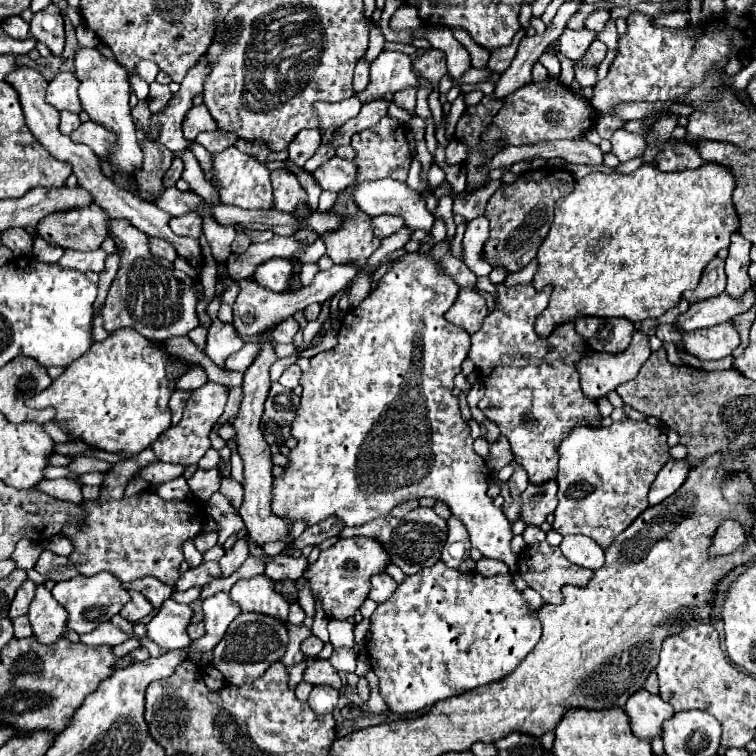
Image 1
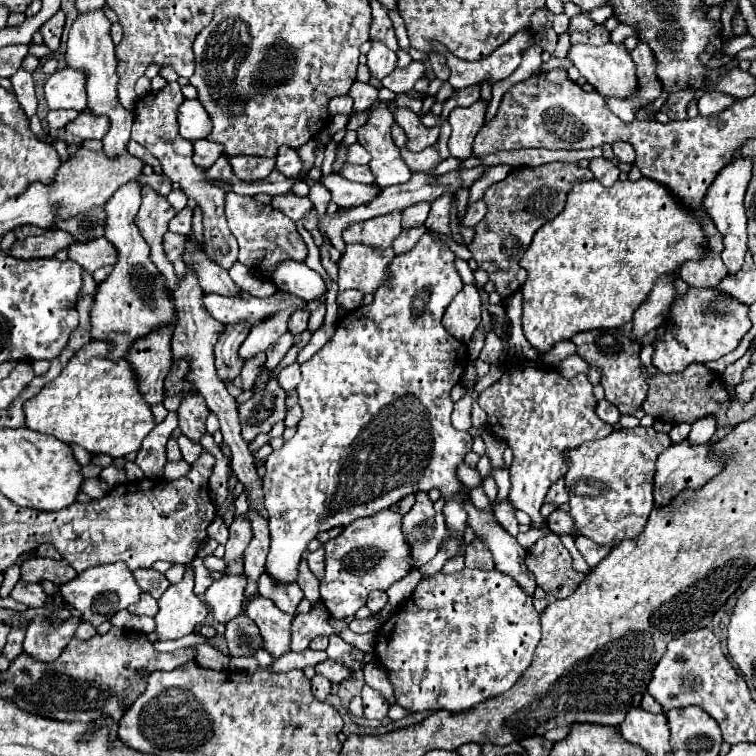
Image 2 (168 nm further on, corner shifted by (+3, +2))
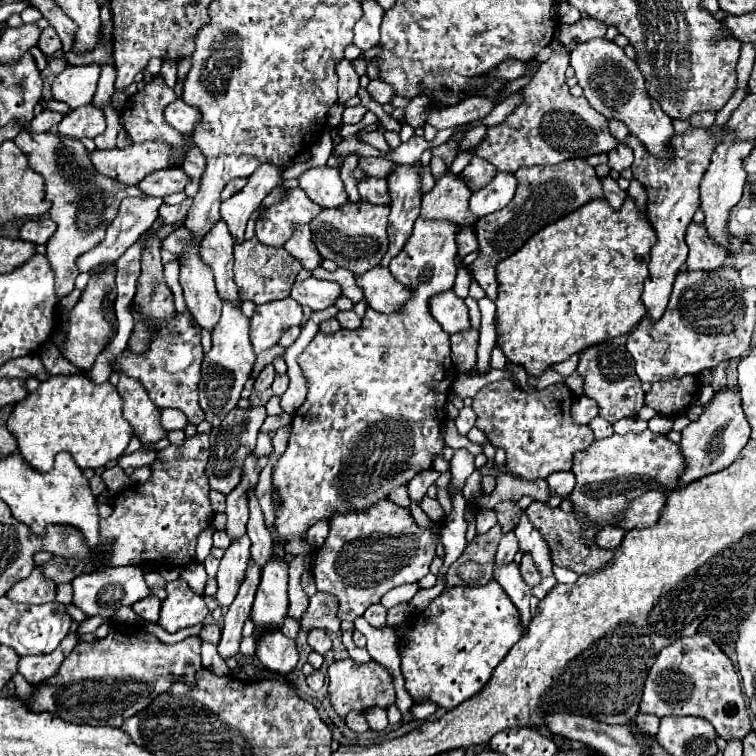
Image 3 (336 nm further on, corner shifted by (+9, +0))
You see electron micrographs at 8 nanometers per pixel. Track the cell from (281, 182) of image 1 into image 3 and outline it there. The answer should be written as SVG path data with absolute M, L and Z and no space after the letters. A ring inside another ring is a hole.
M299 224L299 228L295 228L295 232L287 240L285 248L289 254L299 258L303 262L303 268L307 268L307 270L315 270L321 264L321 256L315 250L315 246L311 244L311 230L307 224Z

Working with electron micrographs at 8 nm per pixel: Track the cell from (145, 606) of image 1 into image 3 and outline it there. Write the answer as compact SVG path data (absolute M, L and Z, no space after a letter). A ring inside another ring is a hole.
M147 596L133 606L133 612L149 622L155 622L159 618L159 608L161 608L161 600L157 596Z

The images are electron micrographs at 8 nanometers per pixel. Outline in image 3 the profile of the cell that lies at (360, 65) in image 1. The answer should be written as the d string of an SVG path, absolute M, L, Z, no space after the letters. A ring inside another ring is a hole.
M361 104L345 108L345 112L343 112L343 124L357 124L357 122L361 122L361 118L365 116L365 112L367 112L367 108L361 106Z

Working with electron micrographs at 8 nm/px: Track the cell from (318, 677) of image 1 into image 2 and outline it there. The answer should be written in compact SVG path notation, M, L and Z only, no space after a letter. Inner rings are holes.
M325 660L325 662L317 664L315 670L317 670L317 674L323 674L323 676L329 678L331 682L343 682L343 680L349 680L349 678L353 676L347 666L339 664L339 662L335 662L335 660Z

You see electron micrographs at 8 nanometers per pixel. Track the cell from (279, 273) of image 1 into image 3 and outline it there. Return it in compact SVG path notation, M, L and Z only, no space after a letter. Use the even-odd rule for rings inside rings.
M307 278L303 282L295 282L291 288L291 298L297 300L301 306L309 306L311 310L325 310L335 304L337 296L341 294L341 286L329 280Z

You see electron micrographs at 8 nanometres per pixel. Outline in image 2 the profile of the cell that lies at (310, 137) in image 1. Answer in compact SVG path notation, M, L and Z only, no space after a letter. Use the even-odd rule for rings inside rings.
M281 146L275 158L275 170L279 170L287 178L299 178L301 168L303 164L297 150L289 150L289 146Z

